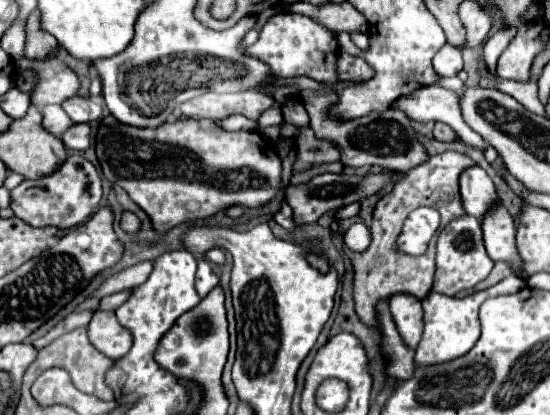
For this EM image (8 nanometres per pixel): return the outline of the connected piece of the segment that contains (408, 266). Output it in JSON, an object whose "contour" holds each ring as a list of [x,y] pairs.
{"contour":[[[443,152],[437,156],[431,156],[425,164],[419,164],[417,168],[409,170],[405,180],[399,182],[389,194],[381,196],[375,210],[373,210],[373,244],[371,248],[361,256],[349,256],[353,262],[353,300],[355,300],[355,312],[361,318],[363,324],[369,328],[377,328],[377,302],[381,298],[389,298],[393,294],[415,294],[419,298],[425,298],[431,292],[433,286],[433,274],[435,274],[435,248],[433,242],[423,256],[407,256],[395,250],[395,238],[401,232],[401,226],[409,212],[413,212],[419,206],[431,206],[441,214],[441,226],[447,226],[451,220],[465,214],[461,196],[459,196],[459,176],[465,168],[475,166],[475,162],[459,152]]]}

